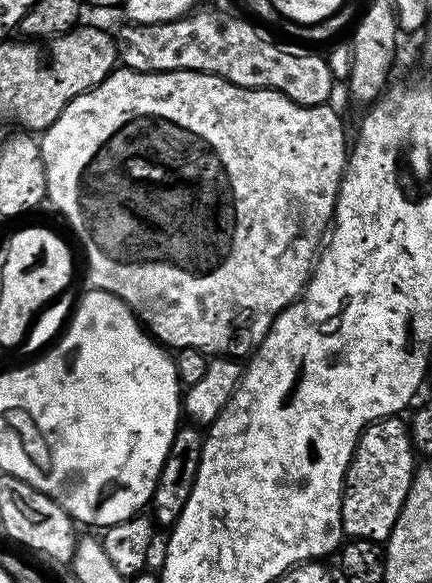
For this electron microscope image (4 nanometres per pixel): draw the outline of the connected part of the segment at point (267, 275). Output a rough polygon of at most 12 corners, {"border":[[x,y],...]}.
{"border":[[118,68],[41,135],[89,285],[175,351],[299,301],[342,118]]}

